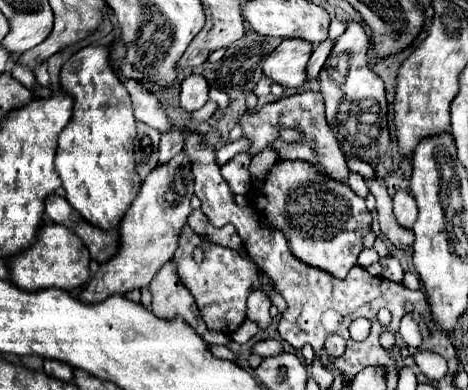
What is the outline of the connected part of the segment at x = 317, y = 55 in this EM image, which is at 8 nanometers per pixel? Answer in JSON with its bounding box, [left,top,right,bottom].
[307,40,335,80]

